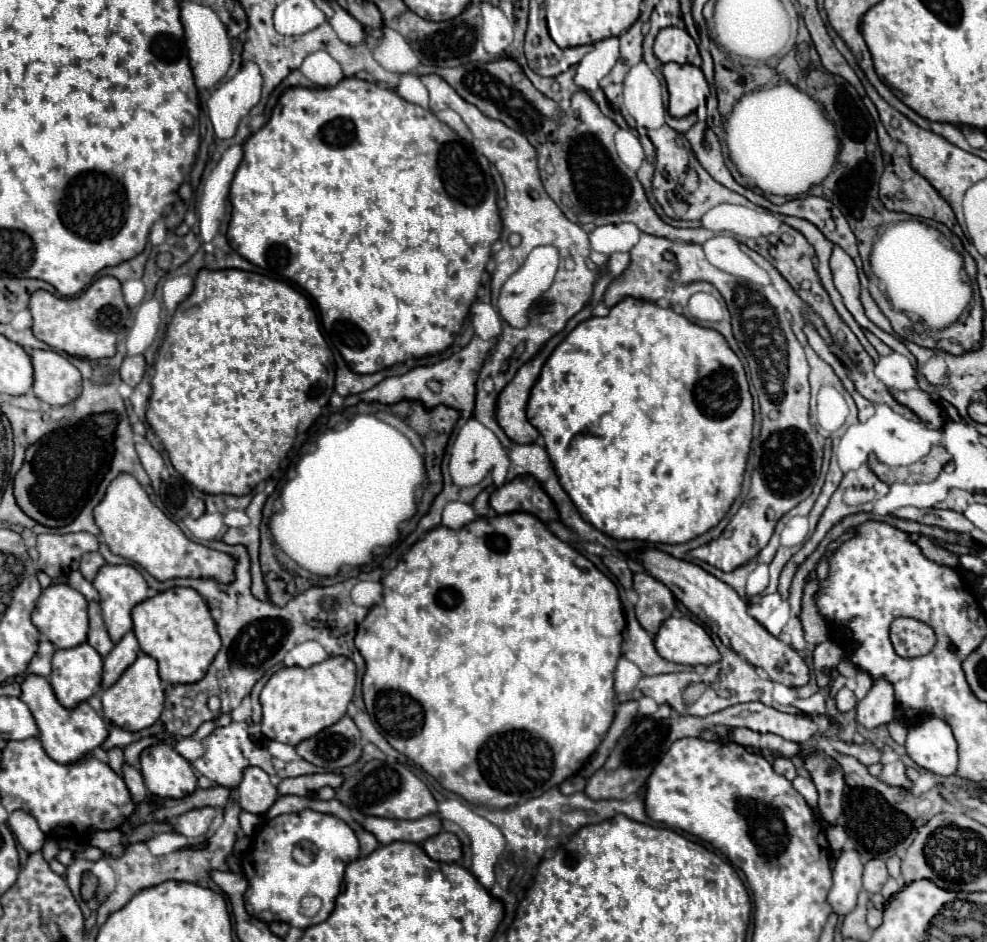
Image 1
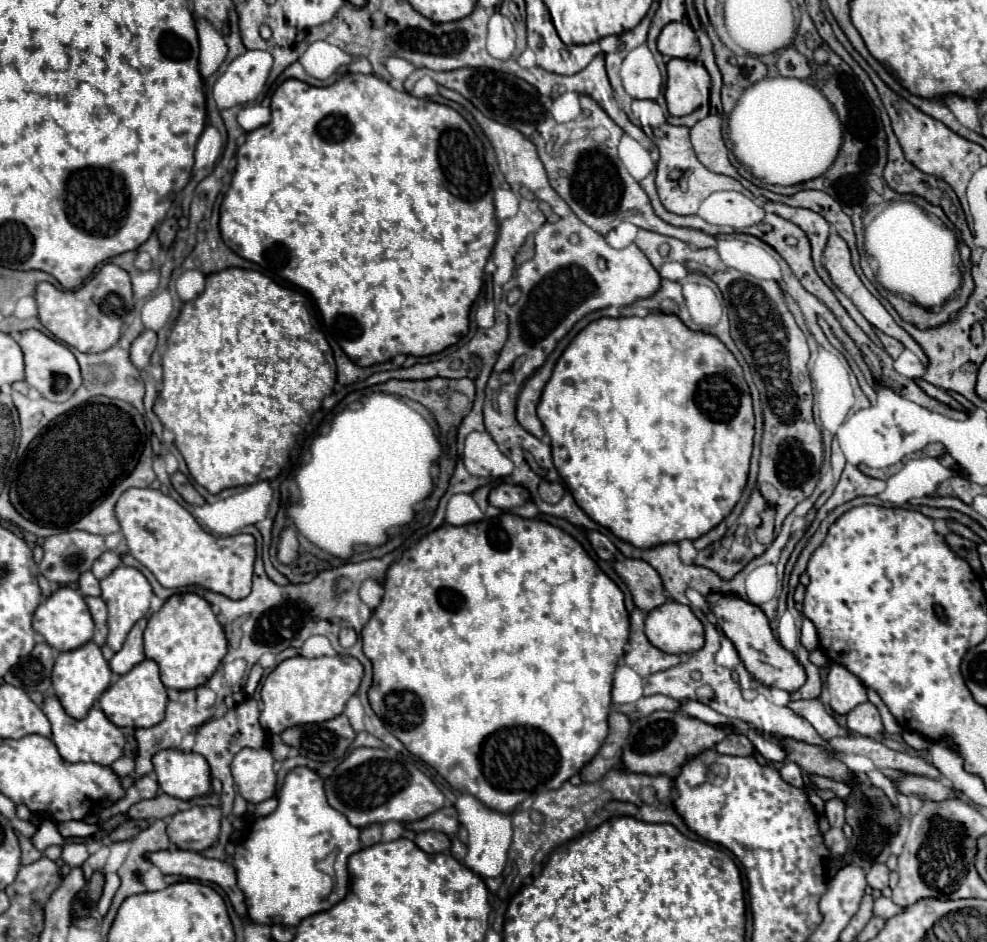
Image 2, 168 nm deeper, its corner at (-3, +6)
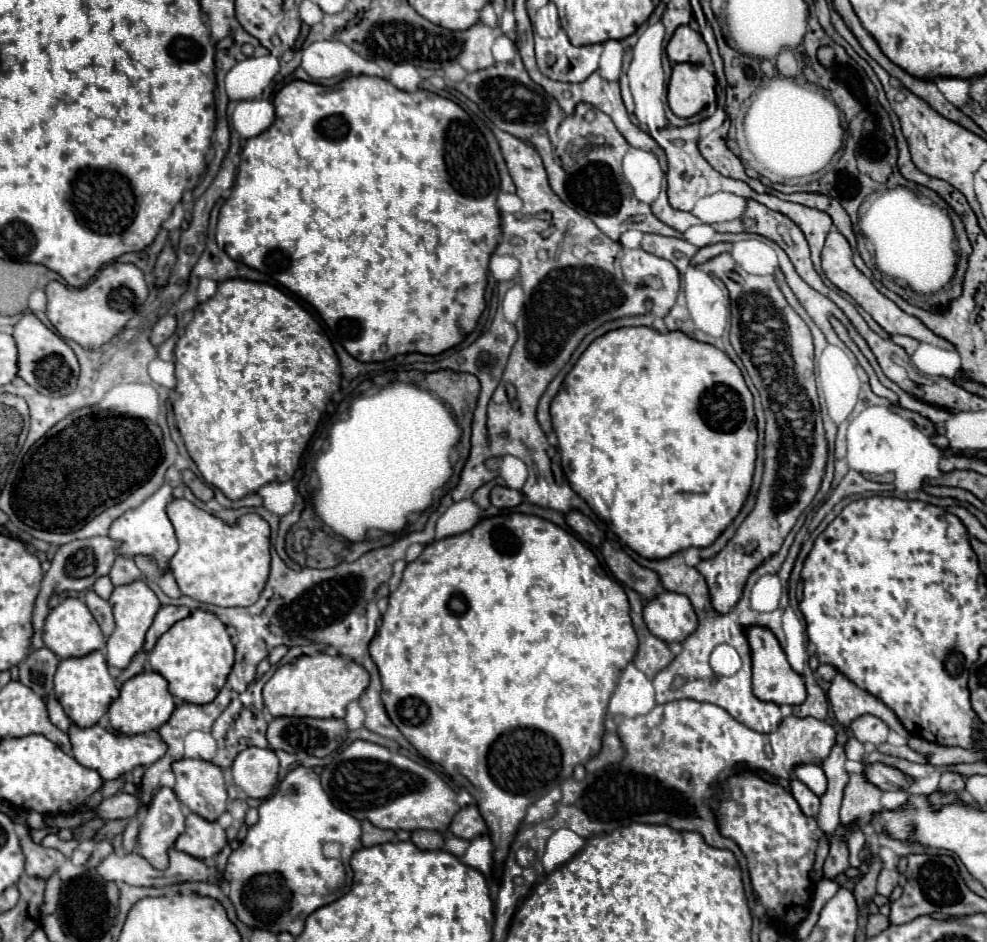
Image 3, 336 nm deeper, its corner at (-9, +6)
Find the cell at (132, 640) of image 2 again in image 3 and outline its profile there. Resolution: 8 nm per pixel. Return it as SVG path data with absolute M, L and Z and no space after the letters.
M168 605L168 607L162 607L158 613L156 613L156 619L154 619L154 625L148 629L146 633L146 643L144 643L144 649L150 651L156 641L178 621L186 619L192 611L188 607L174 607L174 605Z

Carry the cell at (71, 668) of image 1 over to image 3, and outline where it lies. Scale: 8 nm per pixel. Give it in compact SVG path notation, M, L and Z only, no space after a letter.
M94 651L84 657L62 659L54 675L54 697L60 701L64 713L78 727L92 727L108 711L110 703L118 697L118 687L108 671L102 651Z

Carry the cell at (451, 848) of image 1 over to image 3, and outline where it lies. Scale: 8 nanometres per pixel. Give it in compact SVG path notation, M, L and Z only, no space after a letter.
M416 829L416 831L412 831L410 841L412 841L418 849L440 849L440 847L444 845L444 835L440 835L438 831Z

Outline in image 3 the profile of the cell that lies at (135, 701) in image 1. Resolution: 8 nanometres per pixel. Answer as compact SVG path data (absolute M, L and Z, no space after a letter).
M154 671L140 673L122 685L120 697L116 701L112 701L112 705L108 709L108 719L110 719L110 725L118 733L140 735L140 733L148 733L148 731L158 731L170 719L174 707L176 707L176 703L168 691L166 679Z

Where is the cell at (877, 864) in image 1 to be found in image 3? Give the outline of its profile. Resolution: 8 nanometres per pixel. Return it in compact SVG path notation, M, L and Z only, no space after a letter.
M882 869L880 877L878 877L878 893L880 895L890 895L894 891L894 887L898 885L900 873L898 871L890 871L890 869Z

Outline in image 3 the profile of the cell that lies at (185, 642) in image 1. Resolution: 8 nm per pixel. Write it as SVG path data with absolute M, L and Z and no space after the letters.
M198 609L190 617L178 621L174 629L158 639L158 645L150 651L148 661L152 671L160 673L168 681L174 697L182 699L184 703L206 705L214 701L226 683L226 677L234 665L234 645L226 625L222 625L222 621L218 621L218 617L212 613Z

